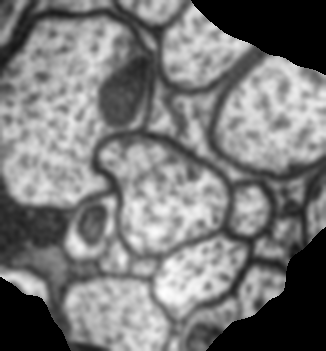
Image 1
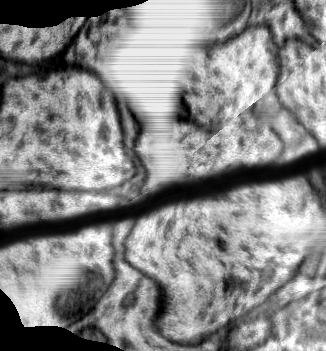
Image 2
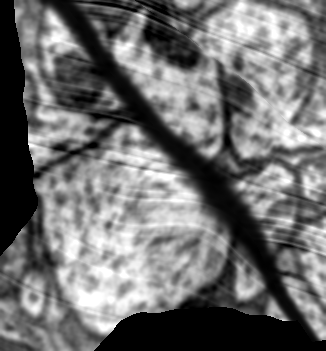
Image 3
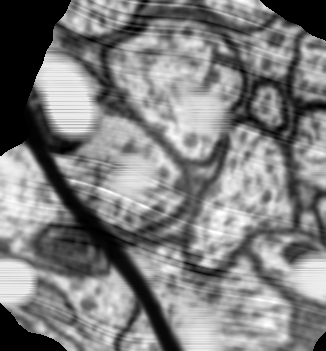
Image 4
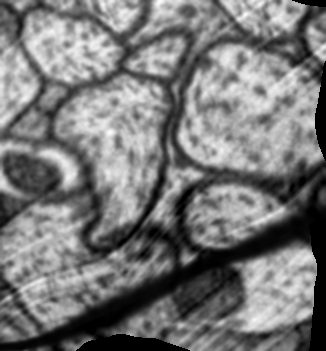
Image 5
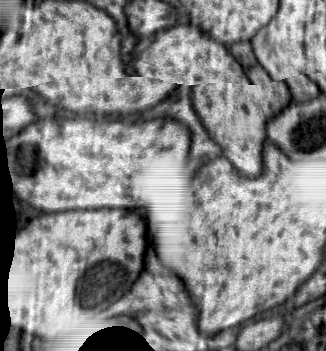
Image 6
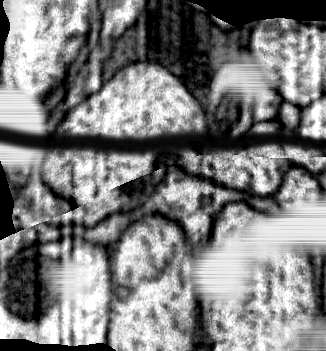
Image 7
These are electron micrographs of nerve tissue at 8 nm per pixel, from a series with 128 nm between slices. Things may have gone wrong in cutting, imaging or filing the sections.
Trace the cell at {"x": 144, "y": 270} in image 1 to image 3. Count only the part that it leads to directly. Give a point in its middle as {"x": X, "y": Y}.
{"x": 285, "y": 263}

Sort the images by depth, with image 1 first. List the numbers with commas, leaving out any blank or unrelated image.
1, 7, 5, 6, 2, 4, 3

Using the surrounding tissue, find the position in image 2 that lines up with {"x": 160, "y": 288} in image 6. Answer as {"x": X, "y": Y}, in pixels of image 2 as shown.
{"x": 114, "y": 290}

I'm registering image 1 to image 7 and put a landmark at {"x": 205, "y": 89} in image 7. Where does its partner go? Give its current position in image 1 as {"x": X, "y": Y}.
{"x": 53, "y": 232}

